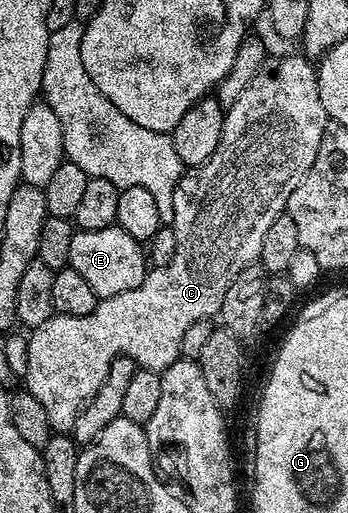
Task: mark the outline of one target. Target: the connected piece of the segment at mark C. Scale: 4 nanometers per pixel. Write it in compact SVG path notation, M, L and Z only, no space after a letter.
M301 54L266 59L253 80L239 94L235 104L226 109L223 134L212 157L204 164L200 164L198 168L188 169L182 175L181 181L175 186L171 221L171 227L175 234L175 258L171 258L171 262L167 262L167 266L162 268L150 267L145 273L143 282L139 286L135 286L135 290L123 290L123 294L98 299L95 310L91 310L91 314L83 314L82 316L58 316L55 314L47 322L43 322L43 326L32 329L28 333L27 374L23 378L23 384L31 394L35 394L35 398L39 398L43 410L47 410L47 422L51 422L54 433L72 433L75 418L79 418L85 403L96 394L99 386L103 386L103 378L107 378L107 370L111 366L111 362L115 362L115 358L126 356L135 361L138 368L149 368L152 372L159 373L164 372L165 368L171 366L176 360L182 359L181 343L187 326L191 326L191 322L216 317L223 306L223 294L227 294L227 286L231 286L231 282L235 282L235 278L239 278L239 274L244 268L249 267L260 257L263 238L266 236L271 222L275 222L275 218L279 218L279 214L288 209L289 199L295 186L299 186L299 182L303 182L307 170L314 165L315 155L319 152L319 143L322 142L323 130L326 129L328 123L329 119L326 110L323 109L322 98L319 96L316 67Z

